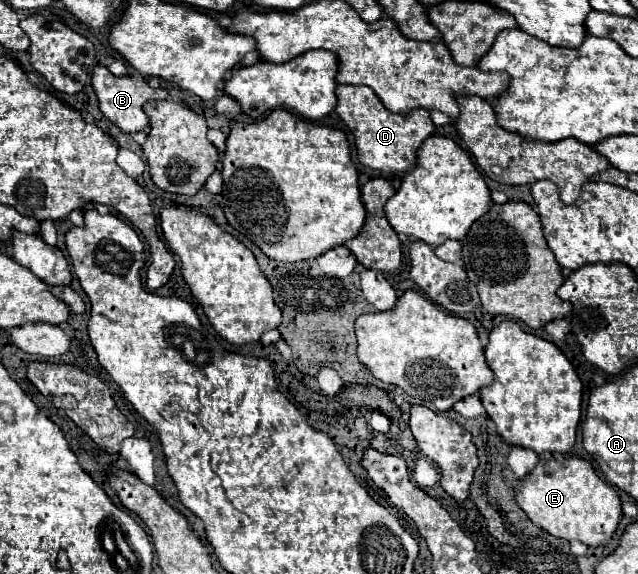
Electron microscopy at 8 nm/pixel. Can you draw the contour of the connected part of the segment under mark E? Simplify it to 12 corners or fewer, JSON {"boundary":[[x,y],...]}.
{"boundary":[[581,456],[539,460],[515,502],[563,540],[609,542],[619,494]]}

